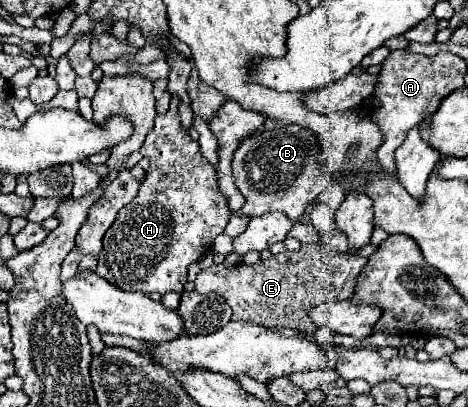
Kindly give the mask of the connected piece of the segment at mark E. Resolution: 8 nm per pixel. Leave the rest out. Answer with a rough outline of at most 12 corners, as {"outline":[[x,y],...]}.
{"outline":[[301,246],[213,264],[195,288],[231,320],[315,340],[309,310],[349,300],[367,258]]}

